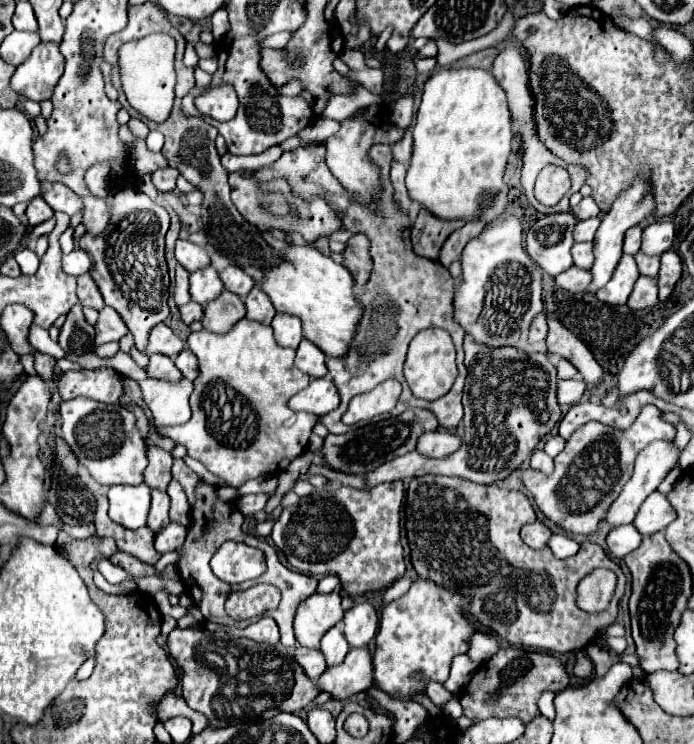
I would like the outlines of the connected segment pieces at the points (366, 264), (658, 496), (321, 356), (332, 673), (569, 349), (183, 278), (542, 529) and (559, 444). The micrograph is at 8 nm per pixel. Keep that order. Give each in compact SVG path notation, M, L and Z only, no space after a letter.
M355 233L347 249L343 251L343 265L351 271L357 285L365 285L371 271L373 271L373 259L369 253L369 237L363 233Z
M659 491L651 493L645 503L641 505L633 525L641 535L653 535L657 531L663 531L673 519L677 517L673 505L667 501L667 497Z
M303 339L299 349L297 349L297 357L295 357L295 365L305 371L309 377L325 377L327 375L327 365L325 365L325 353L313 345L311 341Z
M353 647L341 665L327 667L327 671L317 679L317 687L321 687L321 691L329 691L337 701L363 693L371 683L373 667L367 647Z
M549 319L547 323L549 323L549 333L547 333L549 351L569 359L581 373L583 381L587 381L589 385L599 385L603 369L595 361L587 345L577 335L573 335L559 319Z
M177 265L177 273L175 273L175 303L177 305L185 305L191 301L189 295L189 271L181 265Z
M533 521L521 527L521 539L531 547L531 549L541 549L547 547L551 531L541 523L541 521Z
M559 435L554 436L545 444L544 451L554 458L564 449L565 443L566 441Z

